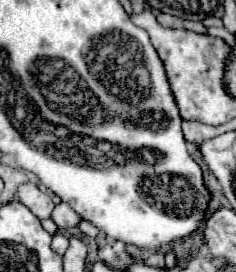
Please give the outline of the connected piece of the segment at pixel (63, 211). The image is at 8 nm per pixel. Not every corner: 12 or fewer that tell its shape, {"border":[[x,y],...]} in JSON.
{"border":[[60,203],[52,213],[58,229],[76,227],[82,219]]}

